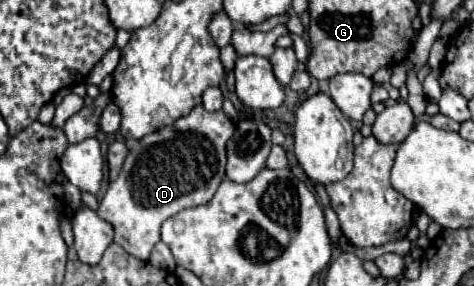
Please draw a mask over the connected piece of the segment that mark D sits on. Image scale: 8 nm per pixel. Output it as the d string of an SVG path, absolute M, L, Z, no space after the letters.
M198 105L190 111L190 115L180 117L174 125L162 127L162 129L142 137L140 141L136 141L124 161L124 167L122 167L124 175L120 171L118 179L110 183L110 187L96 211L102 219L106 219L114 227L114 243L124 247L136 259L146 261L150 257L152 247L160 241L160 225L168 217L180 213L182 209L204 205L214 197L218 185L226 177L226 171L224 171L226 141L232 135L234 135L234 123L224 115L224 111L208 113L202 105Z

